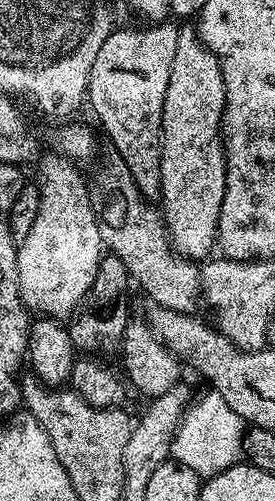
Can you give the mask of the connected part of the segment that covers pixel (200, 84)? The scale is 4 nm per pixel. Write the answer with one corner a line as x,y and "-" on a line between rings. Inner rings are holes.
180,26
163,106
161,214
175,254
192,261
206,260
217,247
221,201
227,188
227,156
221,134
224,109
225,81
218,57
201,42
194,26

